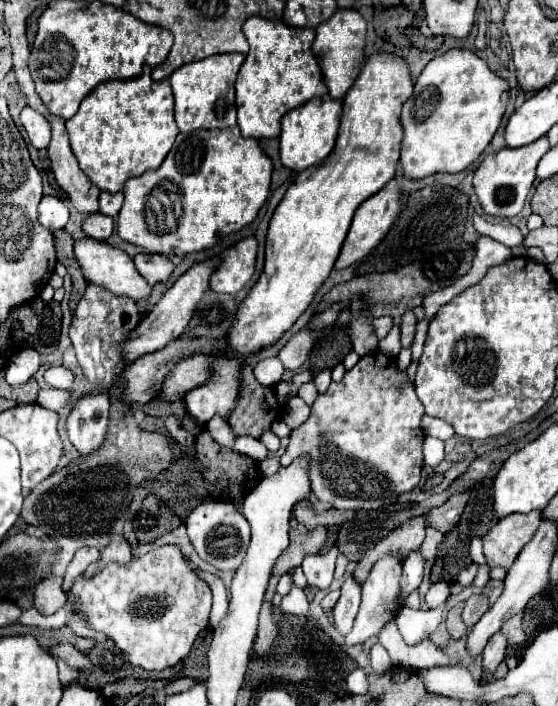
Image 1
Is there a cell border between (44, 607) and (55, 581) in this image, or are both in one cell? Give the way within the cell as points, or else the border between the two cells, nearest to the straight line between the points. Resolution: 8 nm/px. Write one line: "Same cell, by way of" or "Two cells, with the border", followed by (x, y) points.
Same cell, by way of (49, 595)

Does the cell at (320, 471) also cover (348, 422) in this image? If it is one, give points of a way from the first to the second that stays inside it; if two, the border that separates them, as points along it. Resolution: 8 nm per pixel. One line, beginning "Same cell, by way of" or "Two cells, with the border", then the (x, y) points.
Same cell, by way of (337, 456)

